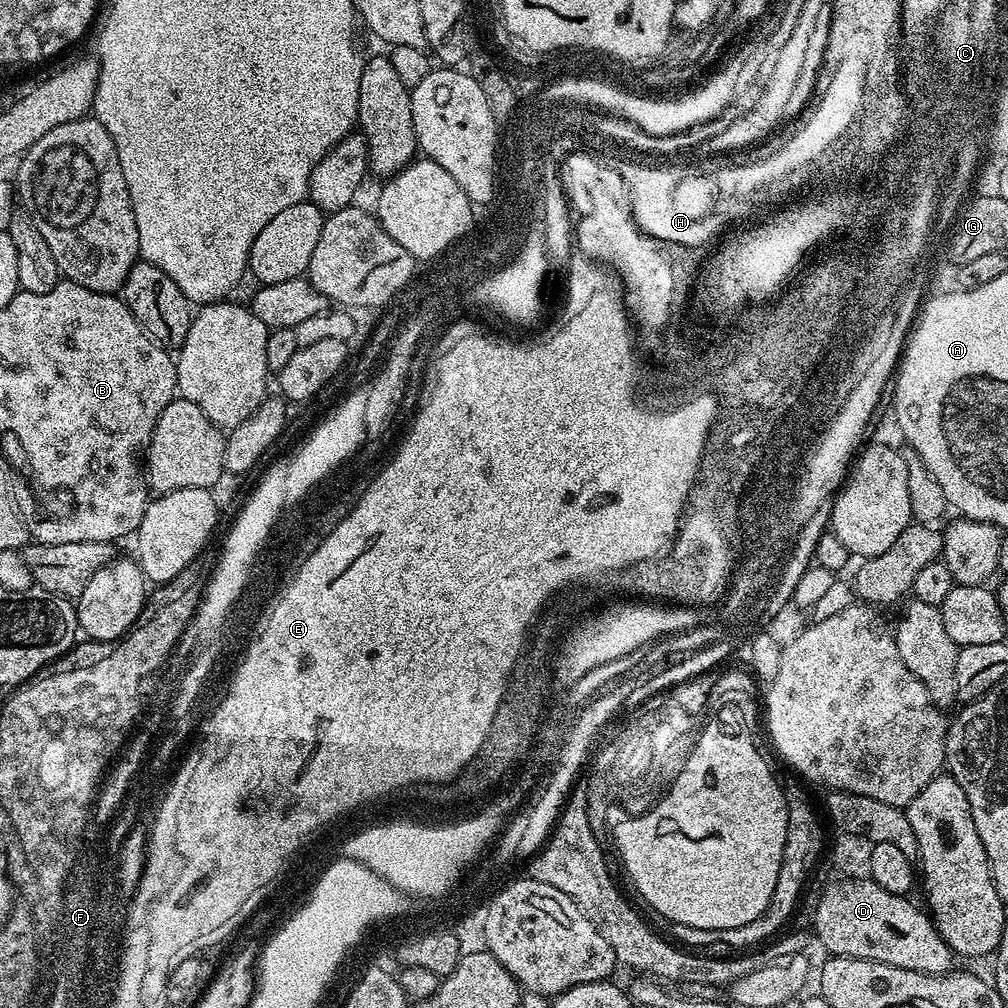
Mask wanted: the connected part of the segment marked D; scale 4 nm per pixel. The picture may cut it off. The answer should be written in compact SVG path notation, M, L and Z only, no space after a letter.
M870 878L836 879L825 886L816 904L816 936L829 957L877 960L931 976L943 976L953 967L952 949L938 934L931 915L921 905L920 909L911 904L908 896L882 890L882 886Z

